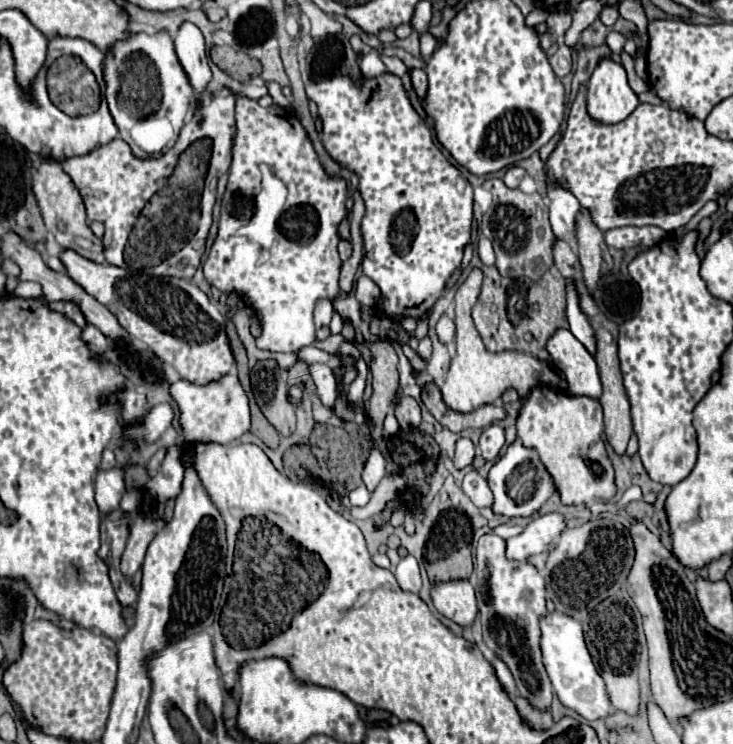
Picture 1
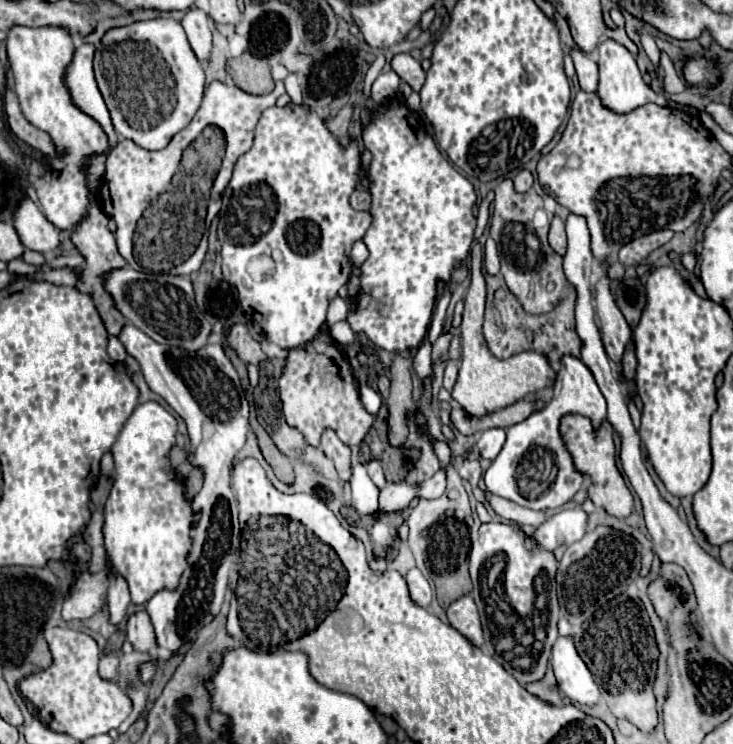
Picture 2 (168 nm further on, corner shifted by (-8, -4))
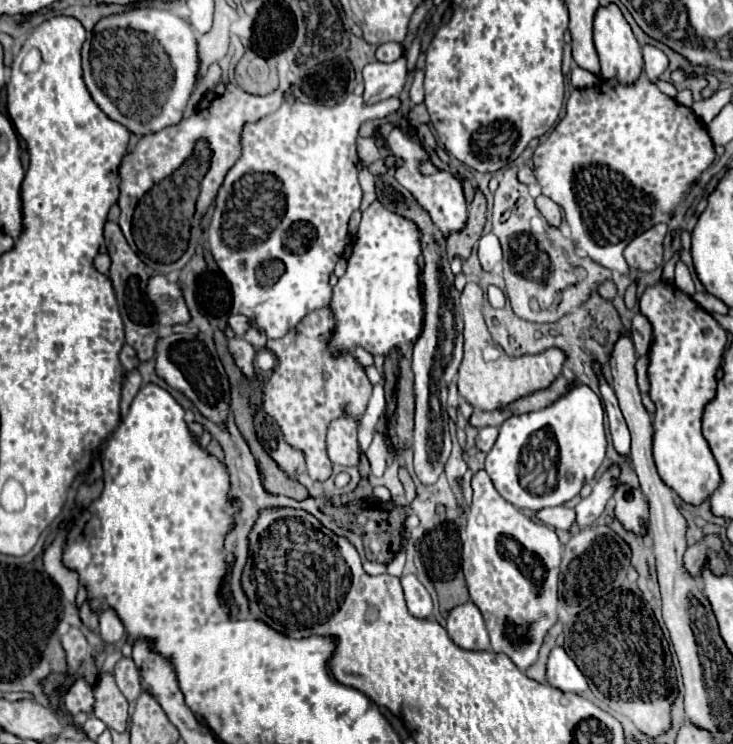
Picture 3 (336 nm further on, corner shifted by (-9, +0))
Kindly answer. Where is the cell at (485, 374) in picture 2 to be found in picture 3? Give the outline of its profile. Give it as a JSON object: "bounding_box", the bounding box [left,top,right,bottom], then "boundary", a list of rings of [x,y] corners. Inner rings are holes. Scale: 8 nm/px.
{"bounding_box":[457,282,565,410],"boundary":[[[467,282],[461,292],[461,312],[465,320],[465,350],[463,350],[463,360],[459,366],[459,380],[457,380],[459,394],[473,408],[495,410],[523,396],[529,396],[537,390],[549,388],[551,382],[561,374],[565,352],[559,348],[549,348],[533,356],[519,356],[519,358],[507,356],[503,348],[499,348],[499,344],[495,344],[495,340],[491,338],[483,320],[481,304],[483,304],[483,290],[475,282]]]}

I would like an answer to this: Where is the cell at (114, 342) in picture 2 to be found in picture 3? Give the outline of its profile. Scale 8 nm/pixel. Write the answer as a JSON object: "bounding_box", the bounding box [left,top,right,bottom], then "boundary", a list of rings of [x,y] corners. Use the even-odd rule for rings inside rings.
{"bounding_box":[121,344,139,372],"boundary":[[[125,344],[123,350],[121,350],[121,364],[123,364],[123,368],[127,372],[131,372],[131,370],[135,370],[139,366],[139,358],[135,356],[135,350],[129,344]]]}

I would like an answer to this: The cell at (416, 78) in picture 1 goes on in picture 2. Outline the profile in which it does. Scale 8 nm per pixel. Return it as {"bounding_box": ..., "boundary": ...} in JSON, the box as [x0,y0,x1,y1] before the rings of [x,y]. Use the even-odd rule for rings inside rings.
{"bounding_box":[392,54,426,92],"boundary":[[[398,54],[392,58],[392,68],[402,80],[406,80],[412,86],[414,92],[420,92],[426,80],[426,72],[422,70],[418,60],[414,60],[410,54]]]}

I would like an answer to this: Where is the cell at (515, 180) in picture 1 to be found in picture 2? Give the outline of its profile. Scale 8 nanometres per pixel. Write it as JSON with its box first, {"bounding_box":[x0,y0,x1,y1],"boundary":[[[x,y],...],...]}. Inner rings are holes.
{"bounding_box":[514,170,532,192],"boundary":[[[522,170],[514,176],[514,190],[516,192],[528,192],[530,186],[532,186],[532,174],[528,170]]]}

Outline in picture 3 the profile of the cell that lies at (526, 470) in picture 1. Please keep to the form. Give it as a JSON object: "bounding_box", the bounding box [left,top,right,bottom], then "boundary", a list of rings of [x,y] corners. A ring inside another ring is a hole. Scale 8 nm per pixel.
{"bounding_box":[485,382,607,512],"boundary":[[[577,382],[569,388],[565,396],[561,396],[551,406],[537,412],[527,412],[507,418],[499,428],[497,442],[487,454],[485,470],[491,476],[495,490],[505,500],[515,504],[517,508],[537,512],[549,506],[561,506],[571,498],[575,498],[581,492],[581,488],[595,478],[595,472],[605,458],[605,448],[607,448],[607,440],[603,428],[601,400],[589,386]]]}

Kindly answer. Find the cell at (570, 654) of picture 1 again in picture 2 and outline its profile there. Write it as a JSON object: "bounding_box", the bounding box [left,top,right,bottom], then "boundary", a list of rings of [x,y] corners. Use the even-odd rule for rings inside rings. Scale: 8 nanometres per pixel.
{"bounding_box":[550,636,600,704],"boundary":[[[560,636],[552,648],[550,662],[562,694],[566,694],[576,704],[598,704],[600,688],[586,668],[586,662],[578,656],[578,650],[574,648],[574,638]]]}

